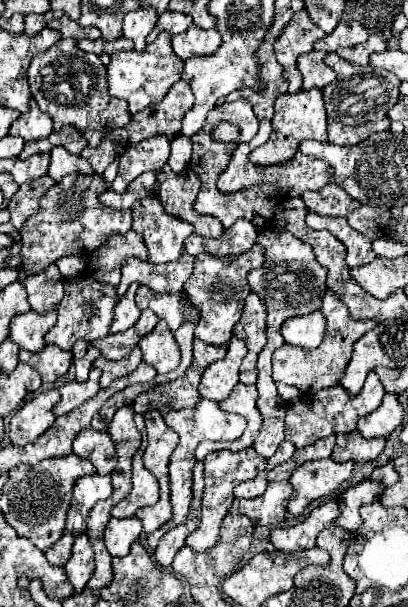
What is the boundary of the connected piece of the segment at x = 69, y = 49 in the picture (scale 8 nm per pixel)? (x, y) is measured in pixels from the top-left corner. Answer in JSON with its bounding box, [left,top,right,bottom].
[28,38,132,146]

